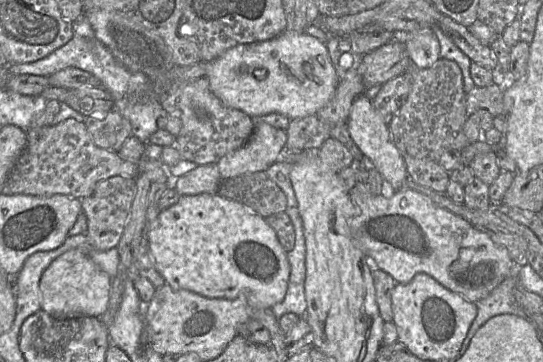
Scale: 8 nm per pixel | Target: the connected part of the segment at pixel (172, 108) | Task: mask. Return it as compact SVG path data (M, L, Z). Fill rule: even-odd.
M206 76L172 89L160 104L167 114L181 120L181 129L175 140L181 159L197 165L216 163L224 155L240 148L255 127L251 116L226 106L212 93Z

